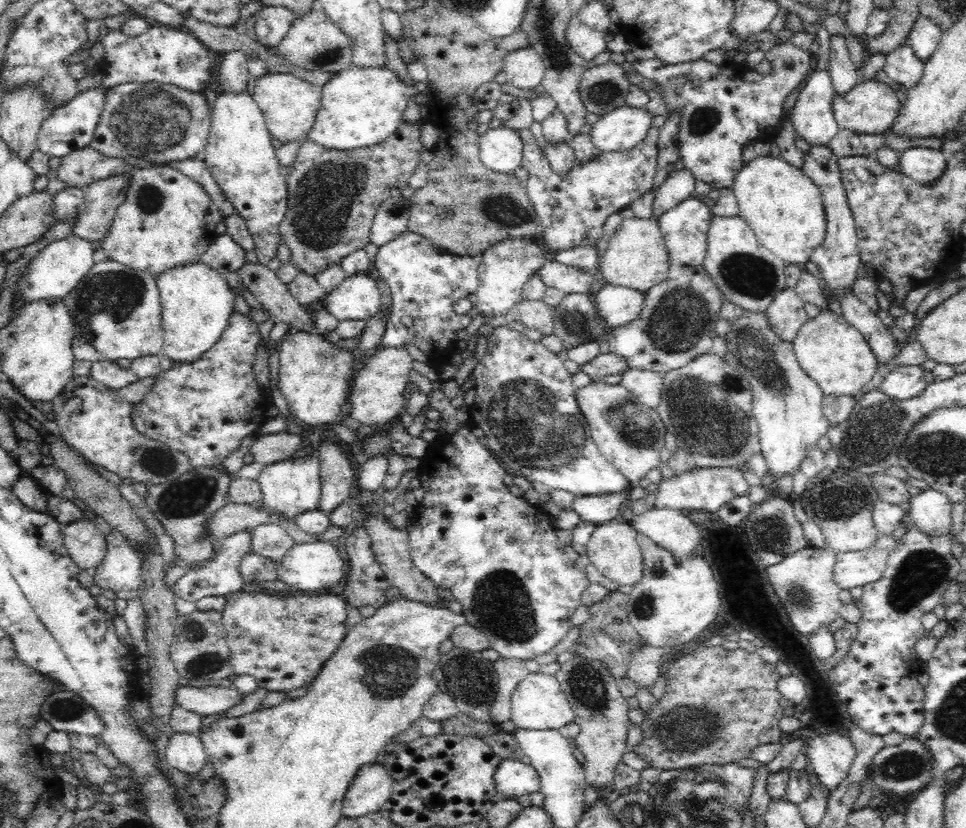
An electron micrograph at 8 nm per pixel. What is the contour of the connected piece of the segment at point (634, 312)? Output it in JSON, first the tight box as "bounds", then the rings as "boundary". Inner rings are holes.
{"bounds":[596,283,644,330],"boundary":[[[606,283],[596,295],[600,321],[608,330],[632,322],[642,310],[644,295],[632,288]]]}

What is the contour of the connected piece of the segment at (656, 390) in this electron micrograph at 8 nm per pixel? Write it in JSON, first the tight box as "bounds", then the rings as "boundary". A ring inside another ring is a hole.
{"bounds":[620,368,663,410],"boundary":[[[628,368],[621,375],[620,384],[627,388],[640,404],[654,410],[659,406],[663,392],[663,374]]]}

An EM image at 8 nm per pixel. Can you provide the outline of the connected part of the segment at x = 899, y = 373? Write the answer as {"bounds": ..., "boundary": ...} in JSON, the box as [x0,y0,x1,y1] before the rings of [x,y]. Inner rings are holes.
{"bounds":[879,366,926,400],"boundary":[[[898,366],[883,378],[879,390],[892,400],[909,400],[926,388],[924,369],[921,366]]]}

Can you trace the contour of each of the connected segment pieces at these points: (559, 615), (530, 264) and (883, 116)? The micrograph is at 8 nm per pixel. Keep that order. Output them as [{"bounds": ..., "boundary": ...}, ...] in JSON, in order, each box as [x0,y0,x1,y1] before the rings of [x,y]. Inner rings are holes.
[{"bounds":[409,424,591,661],"boundary":[[[466,424],[459,427],[456,433],[452,434],[451,443],[433,442],[429,446],[427,455],[421,459],[422,464],[419,466],[418,476],[421,481],[420,487],[424,489],[425,494],[422,501],[418,503],[416,512],[411,516],[414,528],[409,532],[409,554],[414,567],[424,573],[445,595],[454,598],[462,605],[462,614],[465,616],[466,623],[480,629],[488,637],[490,648],[499,652],[502,658],[521,661],[533,659],[535,656],[550,652],[571,629],[570,616],[581,605],[581,594],[591,583],[587,579],[586,572],[586,565],[591,560],[586,555],[576,553],[571,546],[558,541],[558,534],[553,525],[554,516],[546,516],[539,506],[528,503],[523,496],[518,497],[510,493],[510,489],[504,484],[504,476],[507,473],[503,465],[492,454],[490,447],[480,444],[472,428],[468,428]]]},{"bounds":[476,238,546,317],"boundary":[[[529,238],[501,240],[483,252],[479,266],[479,284],[476,290],[476,308],[487,317],[506,314],[516,302],[521,300],[524,285],[534,272],[538,272],[546,263],[544,251]]]},{"bounds":[833,79,900,134],"boundary":[[[868,79],[859,81],[855,87],[842,95],[833,96],[833,115],[839,128],[845,128],[858,134],[883,134],[893,125],[899,113],[900,100],[888,84]]]}]

